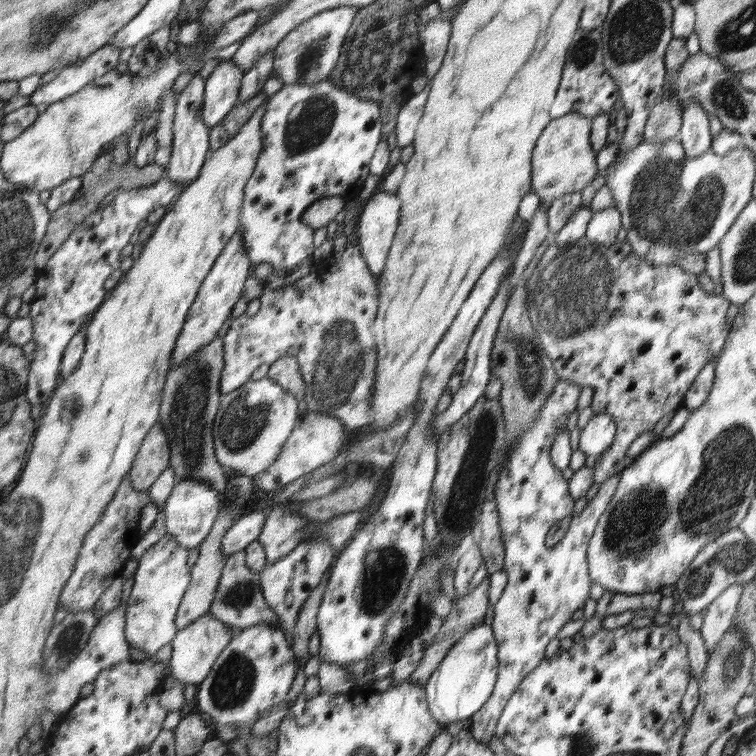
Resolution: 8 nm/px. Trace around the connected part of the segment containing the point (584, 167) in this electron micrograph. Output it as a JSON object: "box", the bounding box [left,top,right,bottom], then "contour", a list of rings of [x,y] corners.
{"box":[532,112,599,204],"contour":[[[576,112],[551,121],[548,132],[539,136],[540,144],[535,145],[536,156],[532,158],[532,190],[542,202],[549,204],[568,193],[582,191],[599,174],[598,157],[592,150],[591,142],[591,124],[594,120]]]}

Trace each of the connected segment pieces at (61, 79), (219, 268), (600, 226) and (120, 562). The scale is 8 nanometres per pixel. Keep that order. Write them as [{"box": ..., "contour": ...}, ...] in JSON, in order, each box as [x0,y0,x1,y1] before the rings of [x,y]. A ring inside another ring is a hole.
[{"box":[31,45,121,104],"contour":[[[107,45],[93,52],[84,62],[65,69],[60,75],[46,86],[40,86],[33,93],[31,104],[56,104],[69,96],[84,90],[88,83],[107,72],[114,70],[121,58],[120,50],[114,45]]]},{"box":[171,230,251,365],"contour":[[[237,230],[199,288],[200,296],[196,296],[196,304],[192,303],[192,312],[188,311],[188,324],[183,324],[184,332],[179,334],[180,344],[176,344],[171,365],[186,361],[188,357],[192,357],[194,353],[206,347],[208,342],[215,339],[217,332],[231,315],[232,307],[243,296],[243,288],[246,286],[247,279],[251,277],[250,271],[251,260],[248,258],[247,249],[244,248],[241,230]]]},{"box":[585,207,622,246],"contour":[[[616,207],[598,211],[588,223],[585,237],[592,242],[612,246],[622,226],[622,213]]]},{"box":[61,475,150,613],"contour":[[[130,475],[124,478],[124,484],[120,484],[120,492],[116,494],[116,500],[108,503],[108,512],[104,513],[104,520],[88,531],[88,540],[84,540],[84,546],[80,551],[75,574],[68,581],[64,589],[61,607],[67,608],[70,613],[91,610],[98,602],[102,593],[116,581],[122,574],[122,566],[130,559],[130,551],[135,542],[138,542],[140,533],[136,526],[140,520],[140,512],[146,504],[150,504],[150,498],[146,492],[136,492],[130,484]]]}]

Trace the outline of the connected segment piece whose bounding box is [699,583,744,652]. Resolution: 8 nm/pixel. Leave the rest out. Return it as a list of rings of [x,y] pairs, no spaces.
[[[742,583],[731,584],[707,606],[706,615],[703,616],[703,627],[699,631],[708,652],[715,649],[720,637],[725,636],[732,626],[743,585]]]

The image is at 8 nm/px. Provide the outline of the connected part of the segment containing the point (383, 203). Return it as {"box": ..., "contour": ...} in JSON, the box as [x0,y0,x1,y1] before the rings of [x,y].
{"box":[351,187,401,276],"contour":[[[380,187],[375,190],[372,196],[360,209],[357,221],[351,227],[357,231],[362,256],[371,269],[374,276],[380,276],[386,258],[394,242],[395,231],[399,226],[401,202],[395,192],[384,192]]]}

